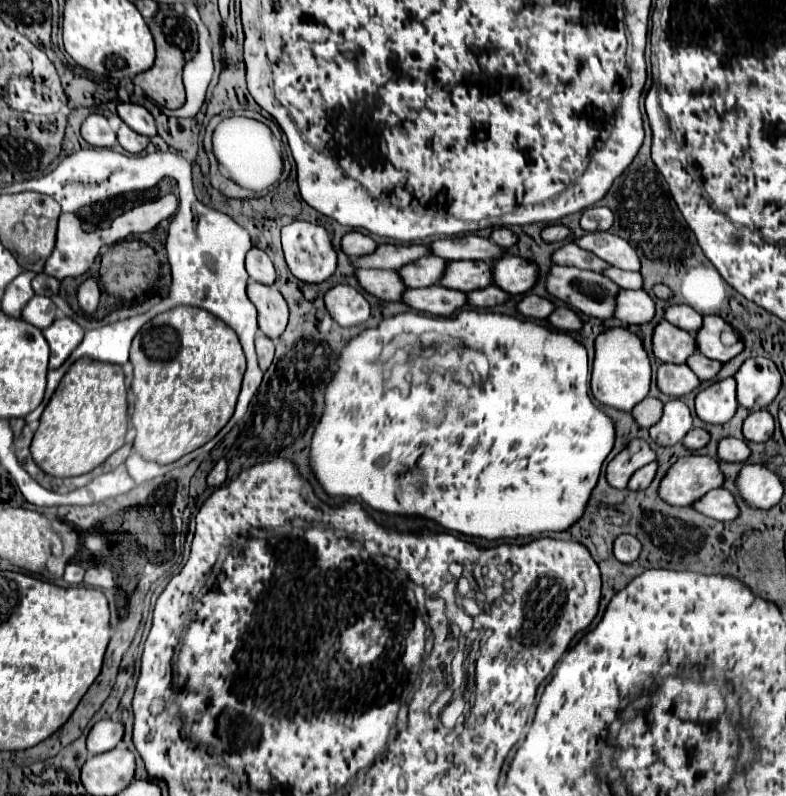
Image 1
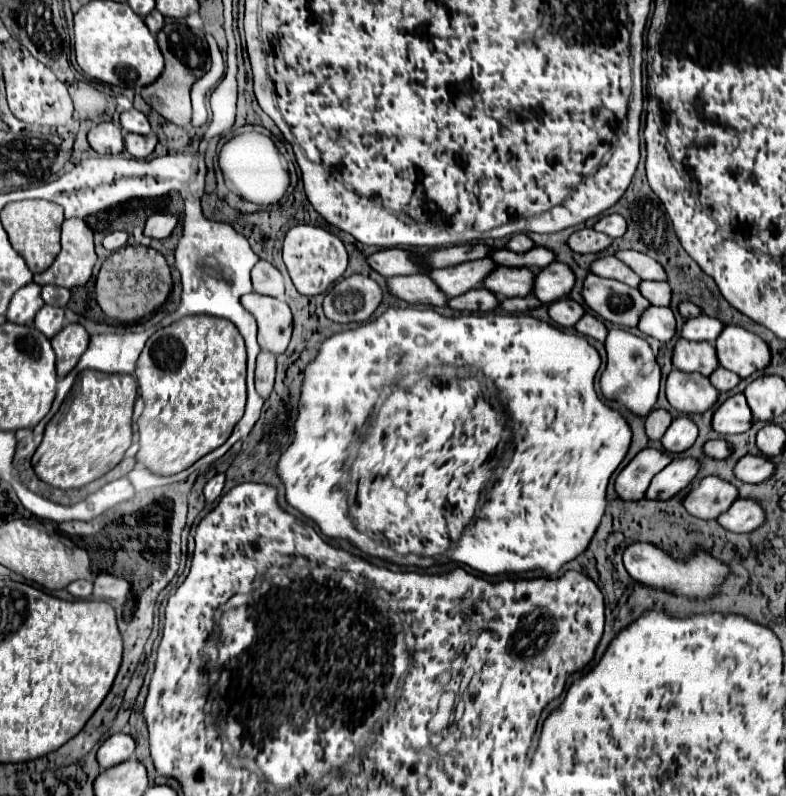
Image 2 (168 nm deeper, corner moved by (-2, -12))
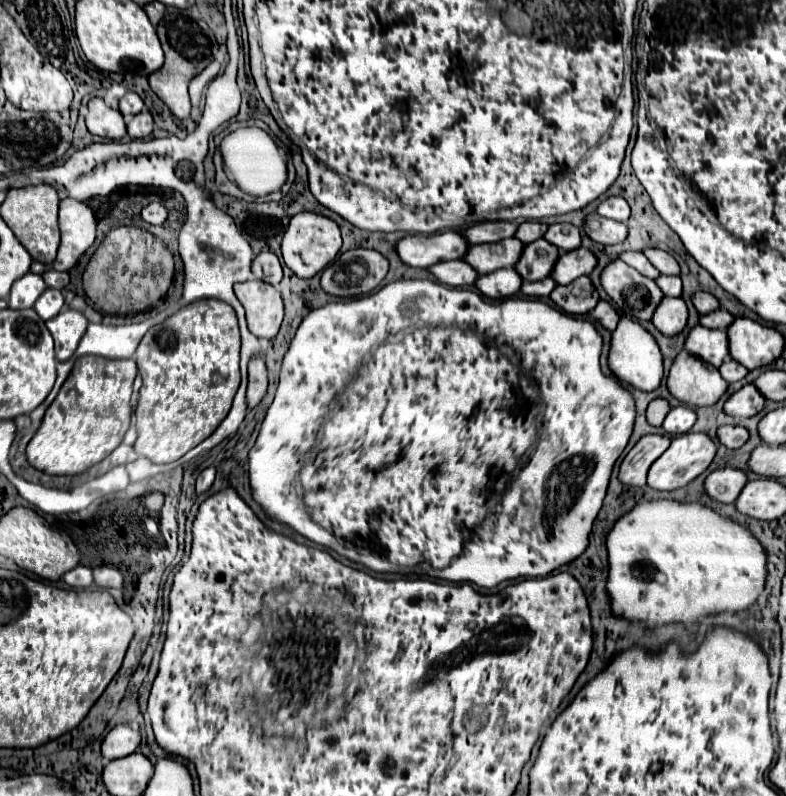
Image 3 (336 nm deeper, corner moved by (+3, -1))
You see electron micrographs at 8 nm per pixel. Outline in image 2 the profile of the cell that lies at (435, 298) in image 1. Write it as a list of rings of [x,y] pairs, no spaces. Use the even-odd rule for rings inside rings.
[[[472,289],[464,295],[458,295],[446,303],[452,311],[470,311],[470,313],[486,313],[498,307],[498,297],[486,289]]]

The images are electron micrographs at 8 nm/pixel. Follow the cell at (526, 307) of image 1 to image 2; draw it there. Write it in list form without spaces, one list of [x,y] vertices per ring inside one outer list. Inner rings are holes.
[[[558,299],[558,301],[554,301],[554,303],[548,305],[548,315],[550,315],[550,319],[556,325],[560,325],[560,327],[572,327],[584,315],[584,309],[576,301]]]

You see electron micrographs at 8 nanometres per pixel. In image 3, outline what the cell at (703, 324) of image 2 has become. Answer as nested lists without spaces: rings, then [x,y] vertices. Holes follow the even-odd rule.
[[[721,308],[721,310],[715,310],[715,312],[707,314],[707,316],[701,316],[699,324],[701,324],[701,326],[707,326],[707,328],[723,328],[723,330],[725,330],[725,328],[731,326],[733,320],[735,320],[735,316]]]

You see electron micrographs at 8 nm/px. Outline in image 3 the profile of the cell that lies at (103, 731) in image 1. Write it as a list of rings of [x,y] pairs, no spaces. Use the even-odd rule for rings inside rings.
[[[119,724],[107,734],[101,750],[103,750],[103,758],[117,760],[121,756],[133,754],[139,746],[141,746],[141,734],[129,728],[127,724]]]

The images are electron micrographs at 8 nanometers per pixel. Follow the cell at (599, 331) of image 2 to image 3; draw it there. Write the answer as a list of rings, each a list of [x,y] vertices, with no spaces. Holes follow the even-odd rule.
[[[599,300],[599,304],[595,306],[595,310],[589,312],[589,318],[591,320],[597,320],[601,326],[605,326],[607,330],[613,332],[617,328],[621,316],[617,314],[617,310],[607,300]]]

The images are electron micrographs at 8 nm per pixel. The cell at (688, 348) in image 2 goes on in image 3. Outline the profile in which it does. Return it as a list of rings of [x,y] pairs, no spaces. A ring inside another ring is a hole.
[[[695,326],[687,336],[685,350],[689,350],[697,358],[709,362],[711,366],[719,368],[721,362],[729,356],[727,330],[711,330],[711,328]]]

